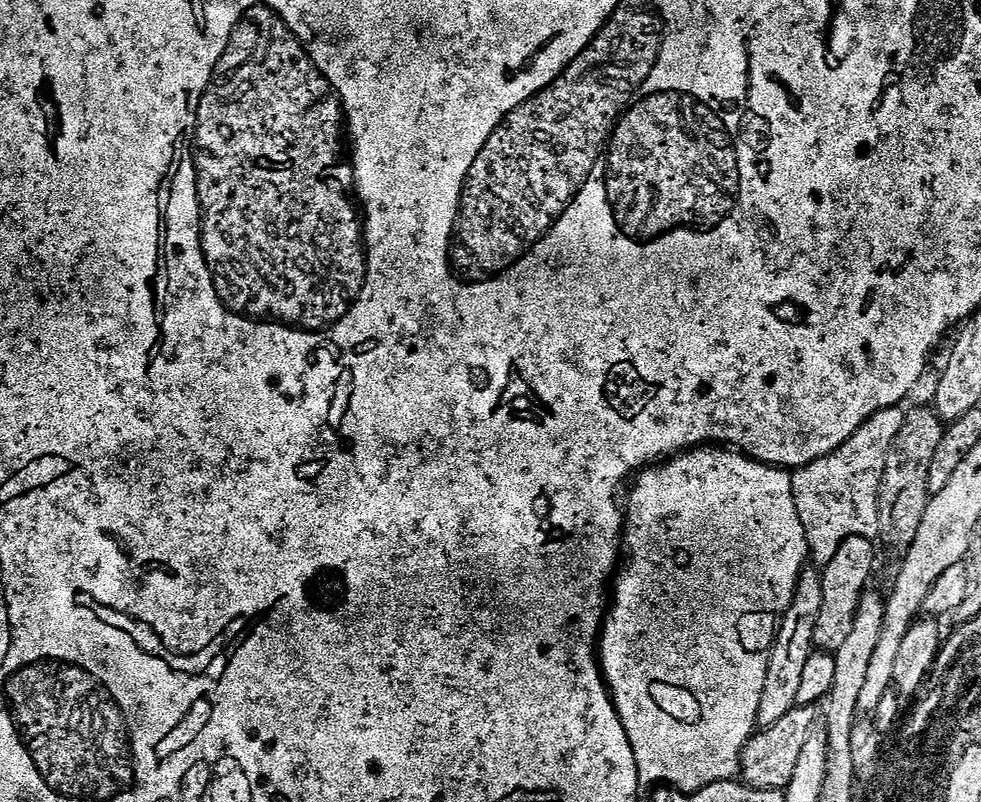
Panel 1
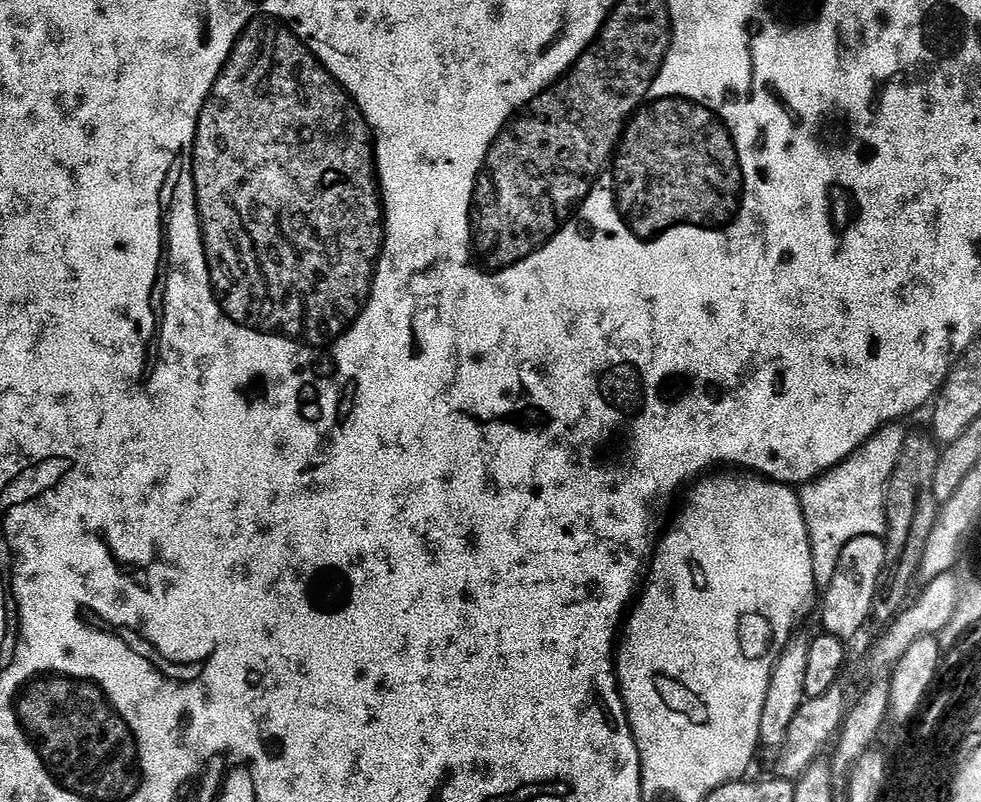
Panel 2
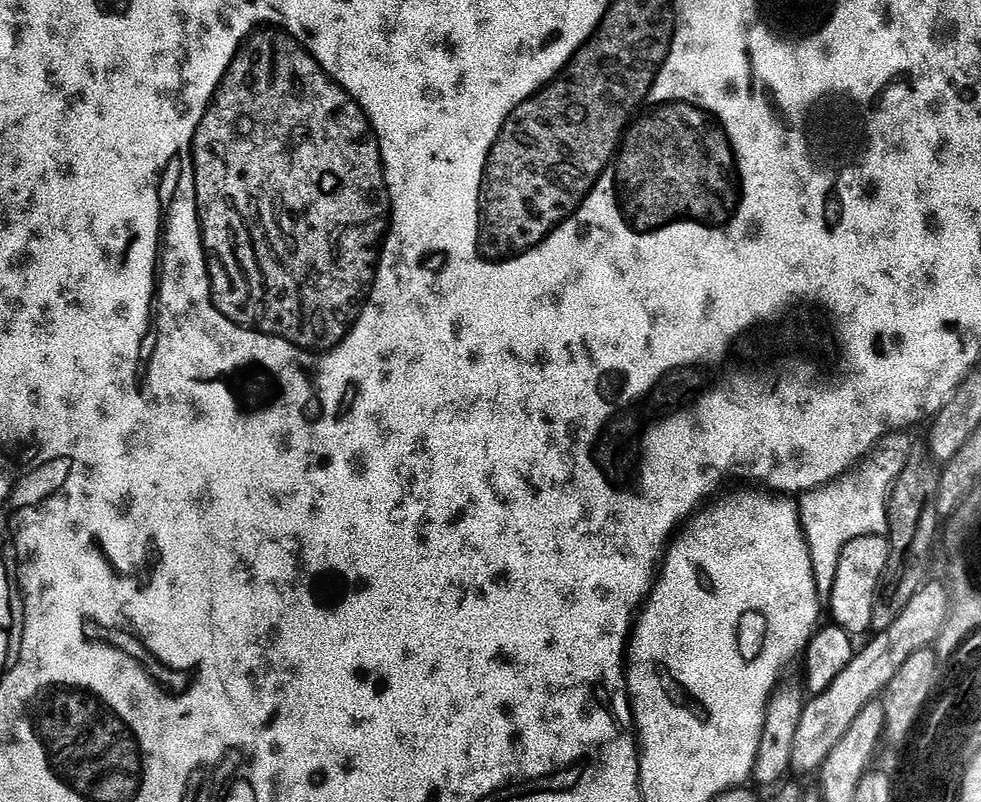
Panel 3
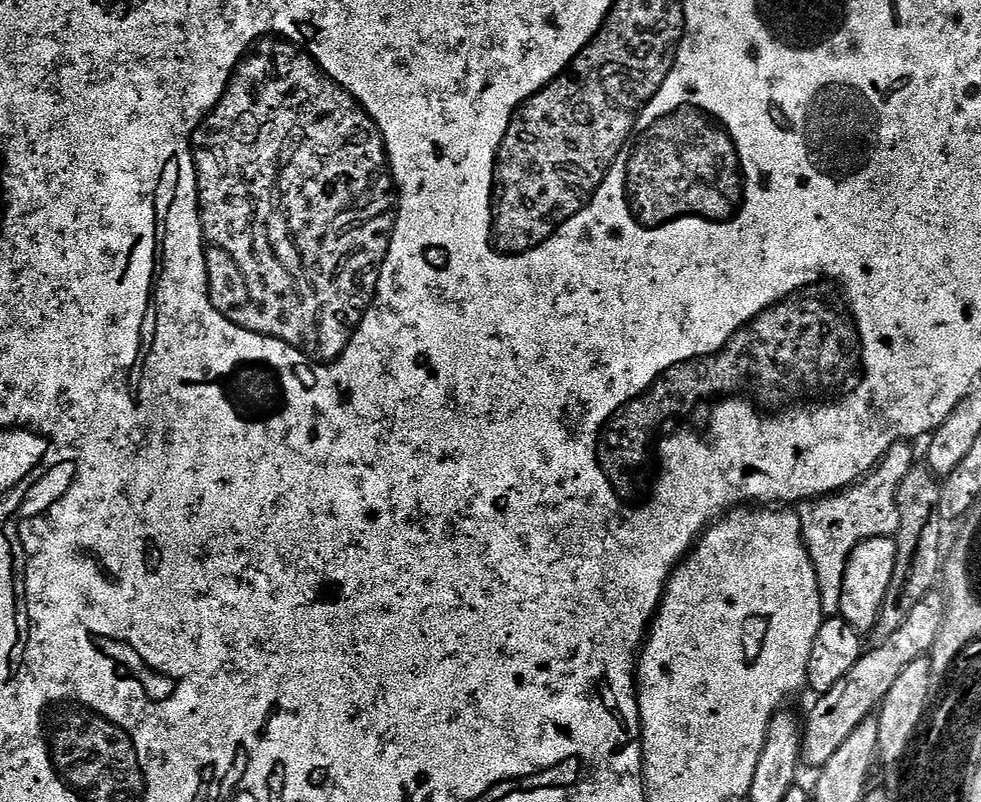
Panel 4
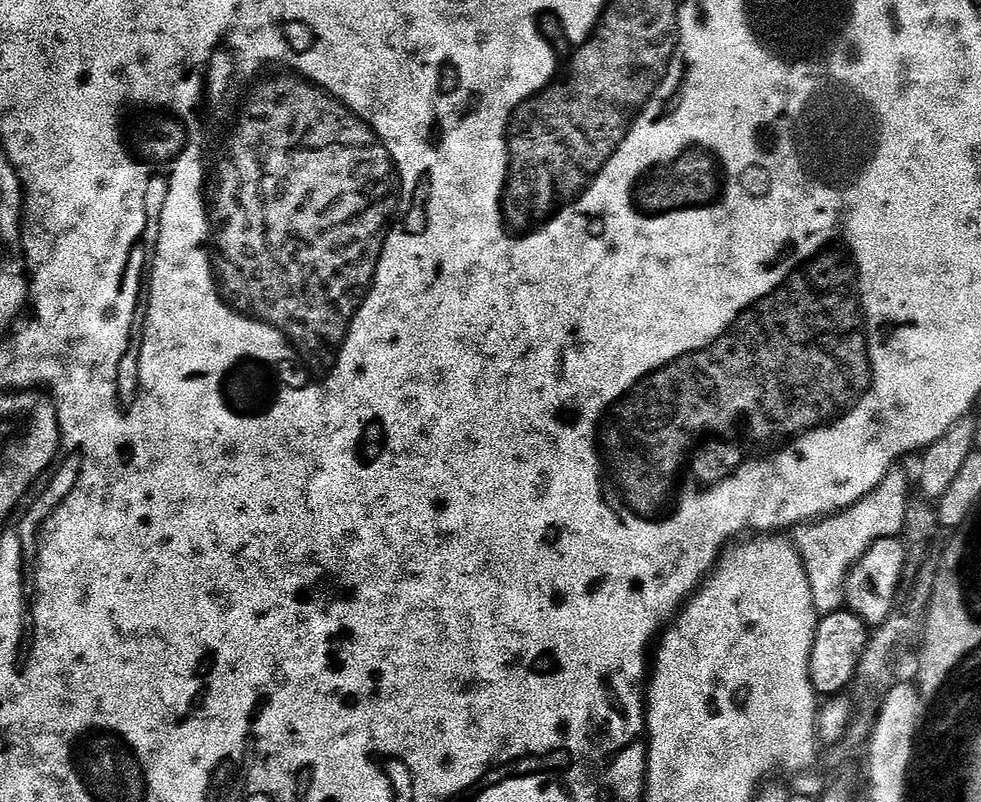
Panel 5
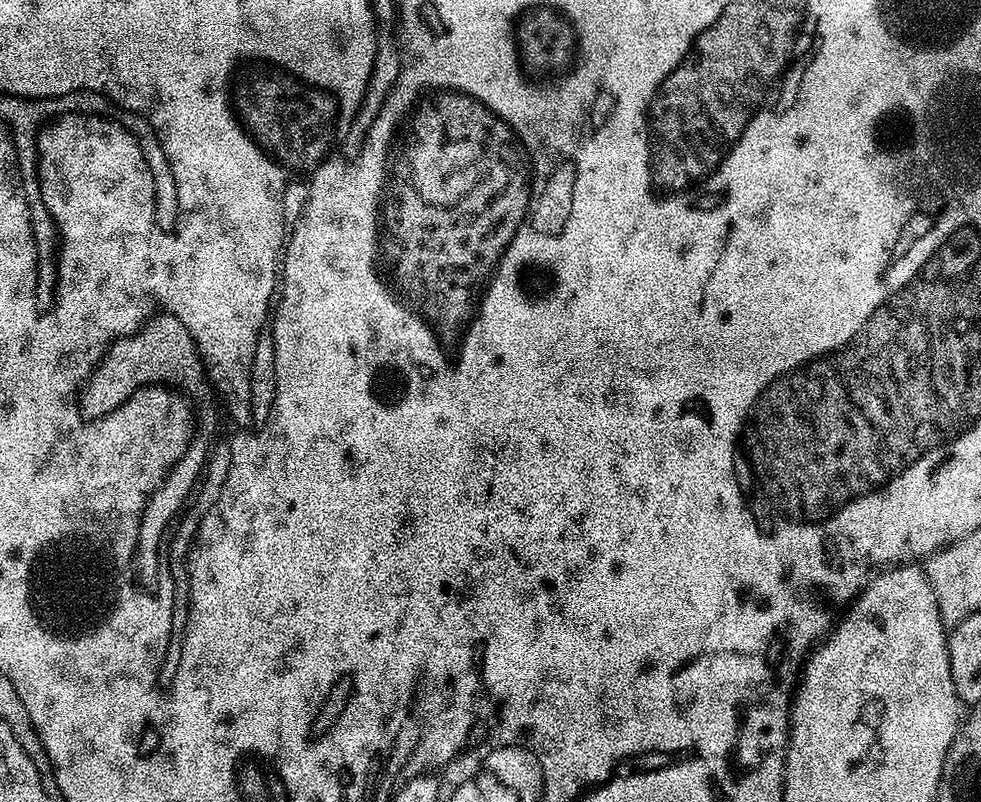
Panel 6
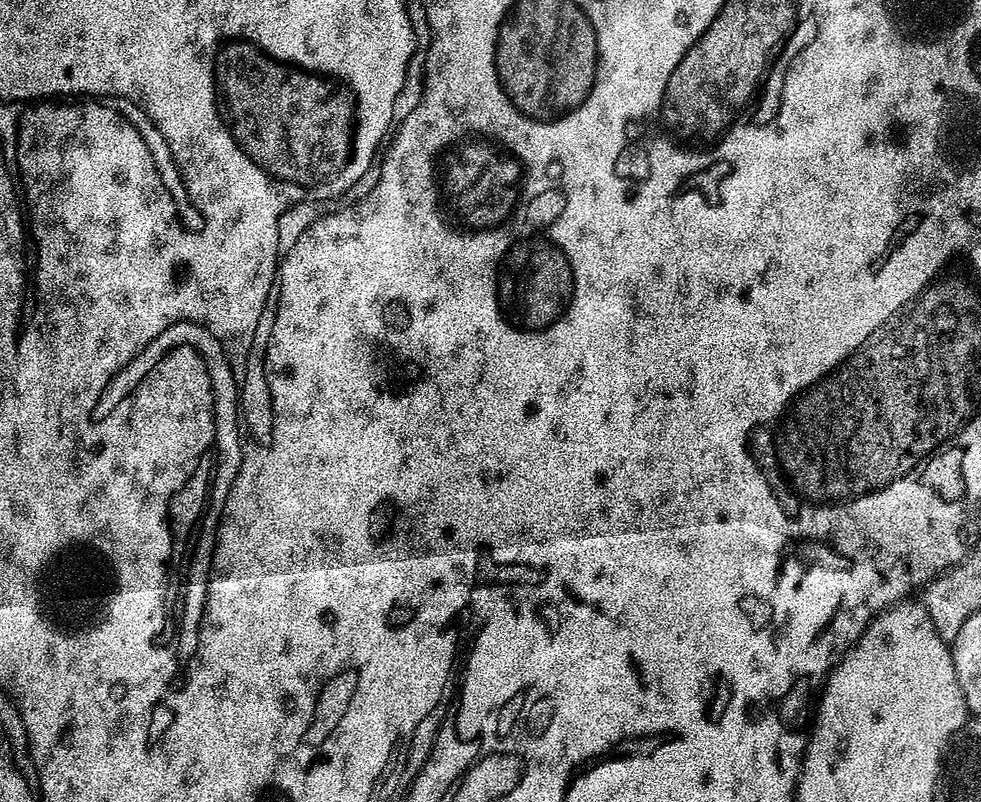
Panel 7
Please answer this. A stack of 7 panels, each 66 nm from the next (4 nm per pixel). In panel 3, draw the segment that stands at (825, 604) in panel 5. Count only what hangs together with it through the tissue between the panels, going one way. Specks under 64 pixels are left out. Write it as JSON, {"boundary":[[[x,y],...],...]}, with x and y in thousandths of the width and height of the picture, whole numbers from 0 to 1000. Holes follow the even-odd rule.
{"boundary":[[[922,536],[906,539],[896,554],[878,572],[873,582],[859,589],[852,599],[827,608],[814,620],[815,653],[824,673],[830,711],[830,726],[837,749],[844,751],[854,717],[854,701],[859,682],[880,667],[905,667],[905,621],[925,572],[932,549]]]}

